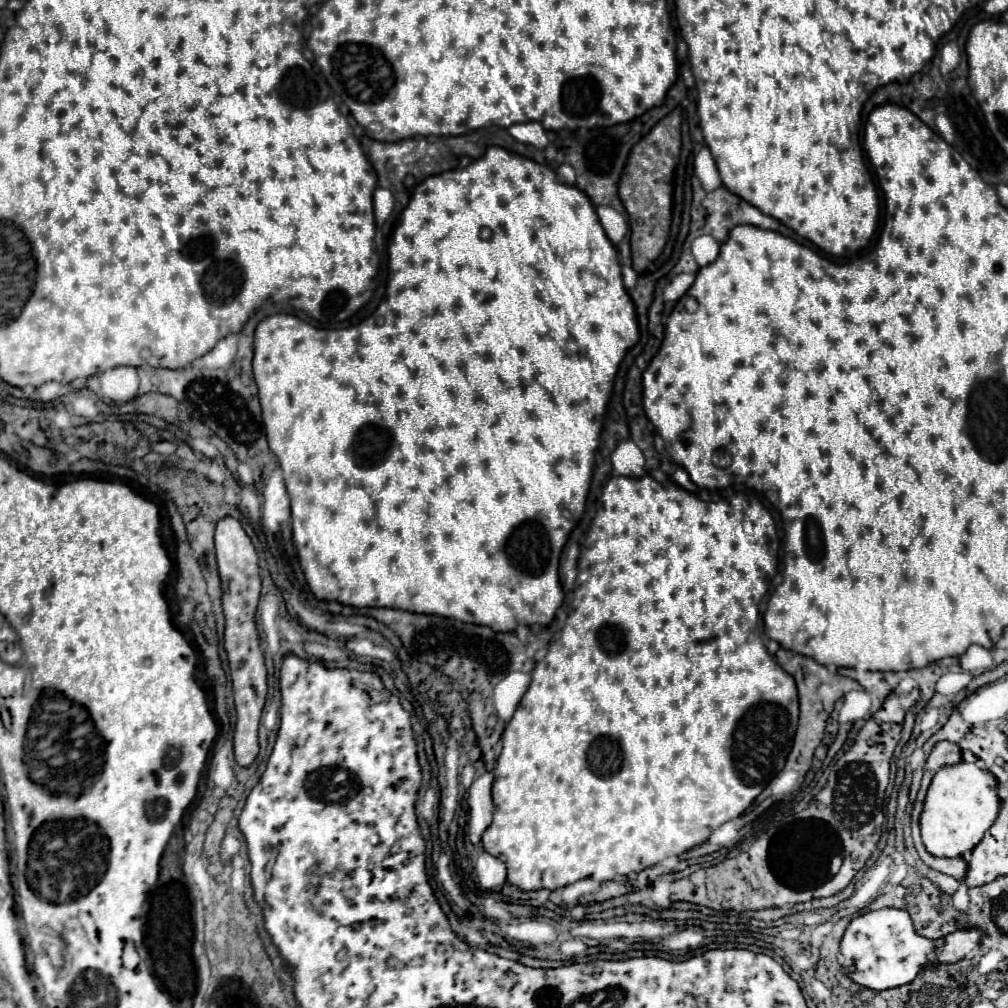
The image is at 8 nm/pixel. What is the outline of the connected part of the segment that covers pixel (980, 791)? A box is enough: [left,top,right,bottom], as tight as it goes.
[921,762,999,858]

